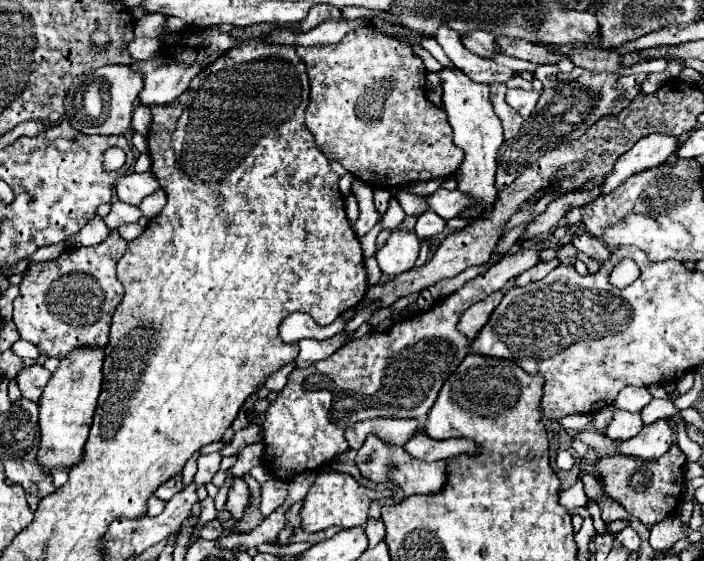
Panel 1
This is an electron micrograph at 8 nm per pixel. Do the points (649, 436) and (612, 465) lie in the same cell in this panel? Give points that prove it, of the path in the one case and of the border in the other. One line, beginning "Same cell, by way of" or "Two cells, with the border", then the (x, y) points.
Two cells, with the border (618, 452), (628, 456), (637, 456), (644, 460), (653, 460), (666, 454), (674, 442)

